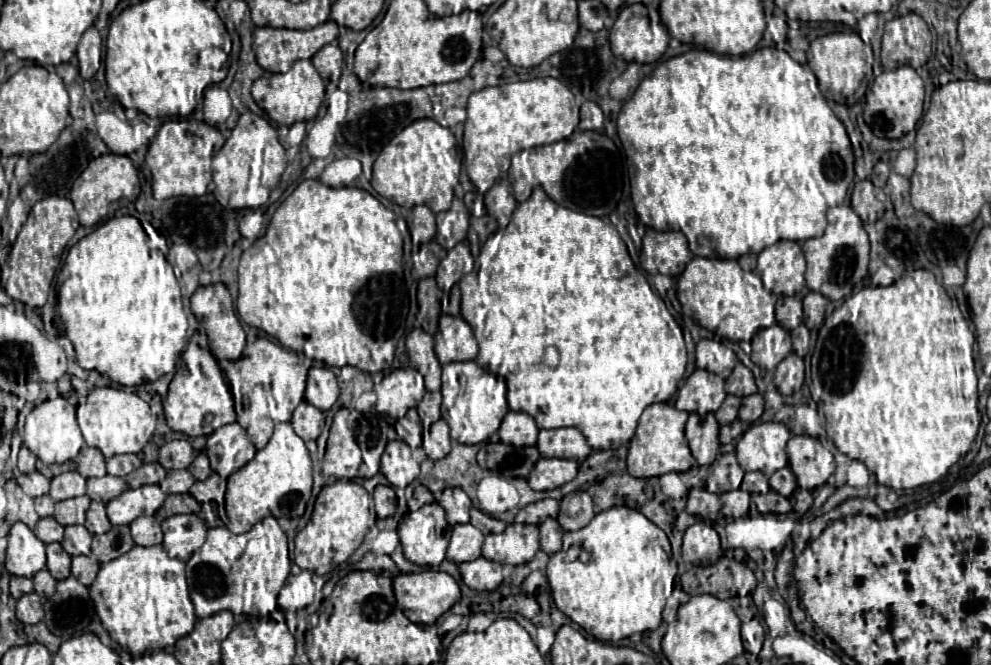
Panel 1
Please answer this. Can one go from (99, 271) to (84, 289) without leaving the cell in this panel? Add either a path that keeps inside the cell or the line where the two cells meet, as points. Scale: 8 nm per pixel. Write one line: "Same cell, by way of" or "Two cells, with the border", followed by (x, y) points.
Same cell, by way of (87, 278)

